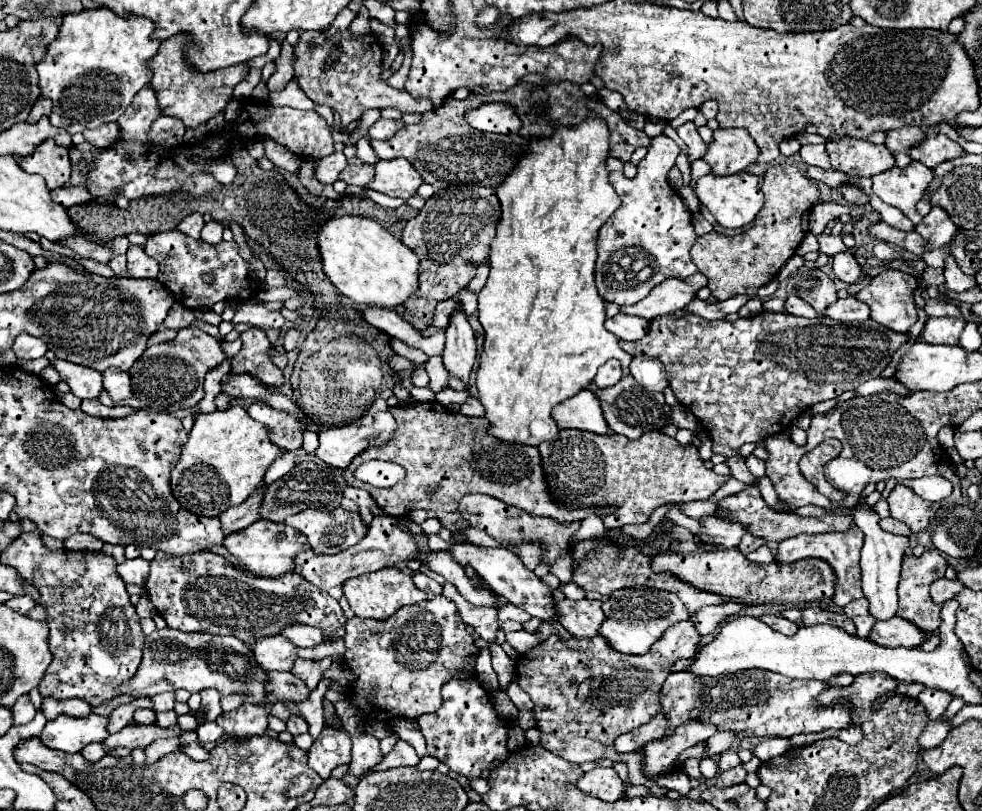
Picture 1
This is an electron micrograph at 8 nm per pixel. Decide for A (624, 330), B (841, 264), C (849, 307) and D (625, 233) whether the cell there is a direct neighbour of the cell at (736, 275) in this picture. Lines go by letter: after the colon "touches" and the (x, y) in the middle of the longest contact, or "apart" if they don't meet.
A: apart
B: apart
C: apart
D: touches (693, 257)

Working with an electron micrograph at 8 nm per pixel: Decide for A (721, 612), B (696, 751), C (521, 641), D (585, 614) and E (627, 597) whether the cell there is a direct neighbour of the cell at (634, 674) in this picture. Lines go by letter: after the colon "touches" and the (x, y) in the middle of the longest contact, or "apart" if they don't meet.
A: touches (696, 627)
B: apart
C: touches (532, 648)
D: touches (585, 637)
E: touches (649, 649)

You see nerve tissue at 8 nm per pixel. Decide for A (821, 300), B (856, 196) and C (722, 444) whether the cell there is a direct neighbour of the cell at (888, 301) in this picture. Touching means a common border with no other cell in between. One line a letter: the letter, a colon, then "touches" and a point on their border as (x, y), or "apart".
A: apart
B: apart
C: touches (887, 327)

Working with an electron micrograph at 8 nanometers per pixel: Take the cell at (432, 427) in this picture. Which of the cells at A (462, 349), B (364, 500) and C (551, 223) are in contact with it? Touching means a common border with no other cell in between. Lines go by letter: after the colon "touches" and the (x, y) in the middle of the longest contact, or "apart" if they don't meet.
A: apart
B: touches (363, 489)
C: touches (503, 439)

